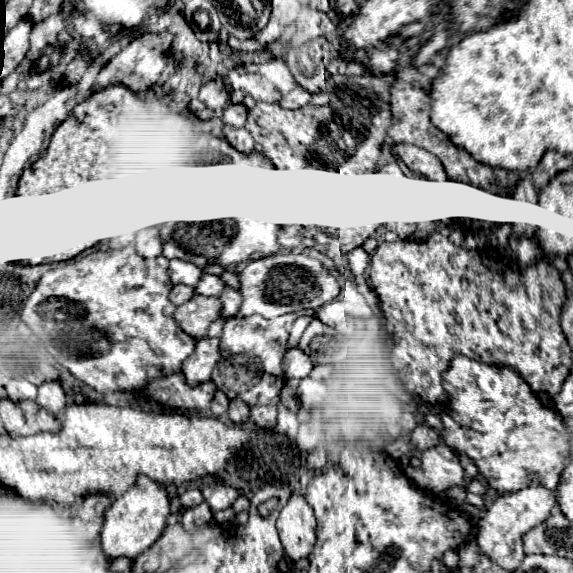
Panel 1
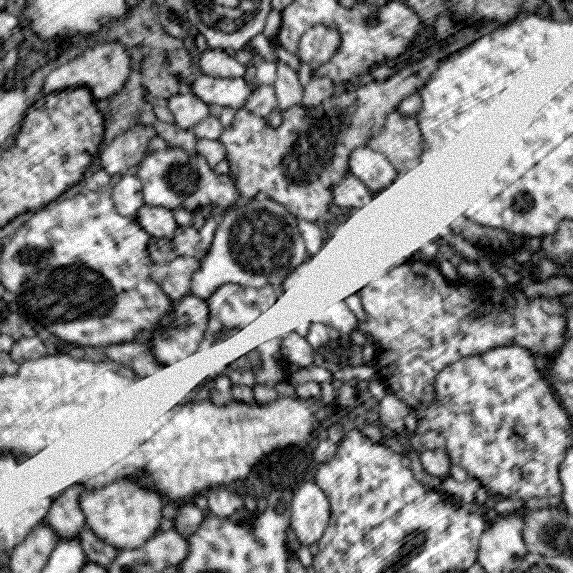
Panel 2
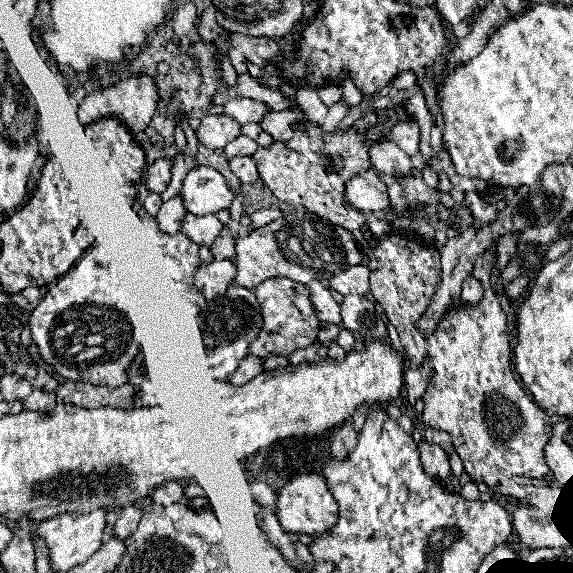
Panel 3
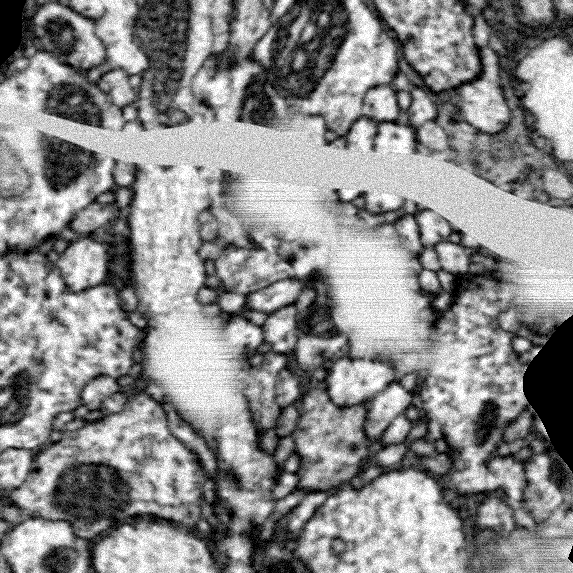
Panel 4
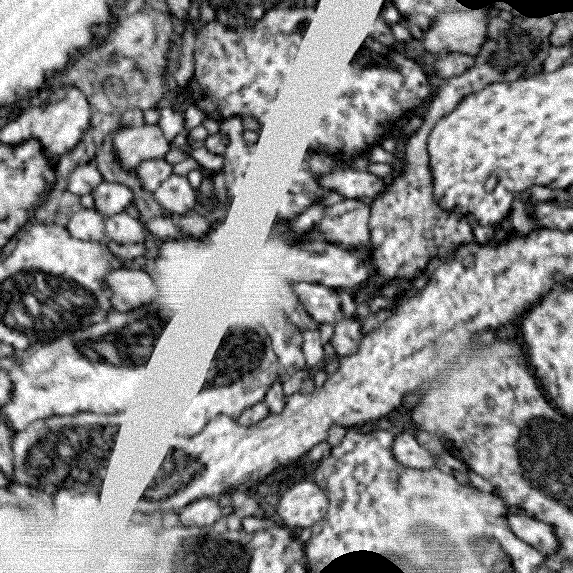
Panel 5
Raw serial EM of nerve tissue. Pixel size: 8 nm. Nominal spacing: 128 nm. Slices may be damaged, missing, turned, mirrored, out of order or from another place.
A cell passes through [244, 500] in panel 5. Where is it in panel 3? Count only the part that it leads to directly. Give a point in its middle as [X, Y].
[269, 523]

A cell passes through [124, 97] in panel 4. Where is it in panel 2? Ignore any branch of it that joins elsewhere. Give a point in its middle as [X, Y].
[190, 517]

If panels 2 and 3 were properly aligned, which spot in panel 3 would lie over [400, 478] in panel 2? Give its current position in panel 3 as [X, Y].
[418, 477]

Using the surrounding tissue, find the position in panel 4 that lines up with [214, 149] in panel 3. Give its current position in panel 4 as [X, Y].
[422, 228]

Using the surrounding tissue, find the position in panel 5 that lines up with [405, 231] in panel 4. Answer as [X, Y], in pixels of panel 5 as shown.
[169, 164]

